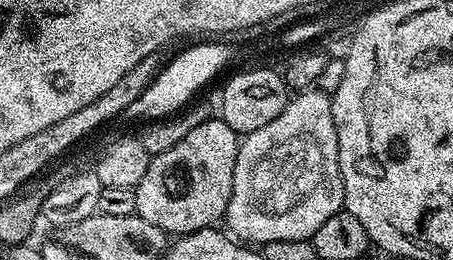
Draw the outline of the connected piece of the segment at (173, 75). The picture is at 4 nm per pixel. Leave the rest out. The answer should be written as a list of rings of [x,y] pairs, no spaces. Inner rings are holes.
[[[202,42],[190,46],[165,63],[150,86],[127,107],[125,117],[141,120],[163,119],[181,111],[200,88],[214,79],[232,58],[231,48],[222,42]]]

